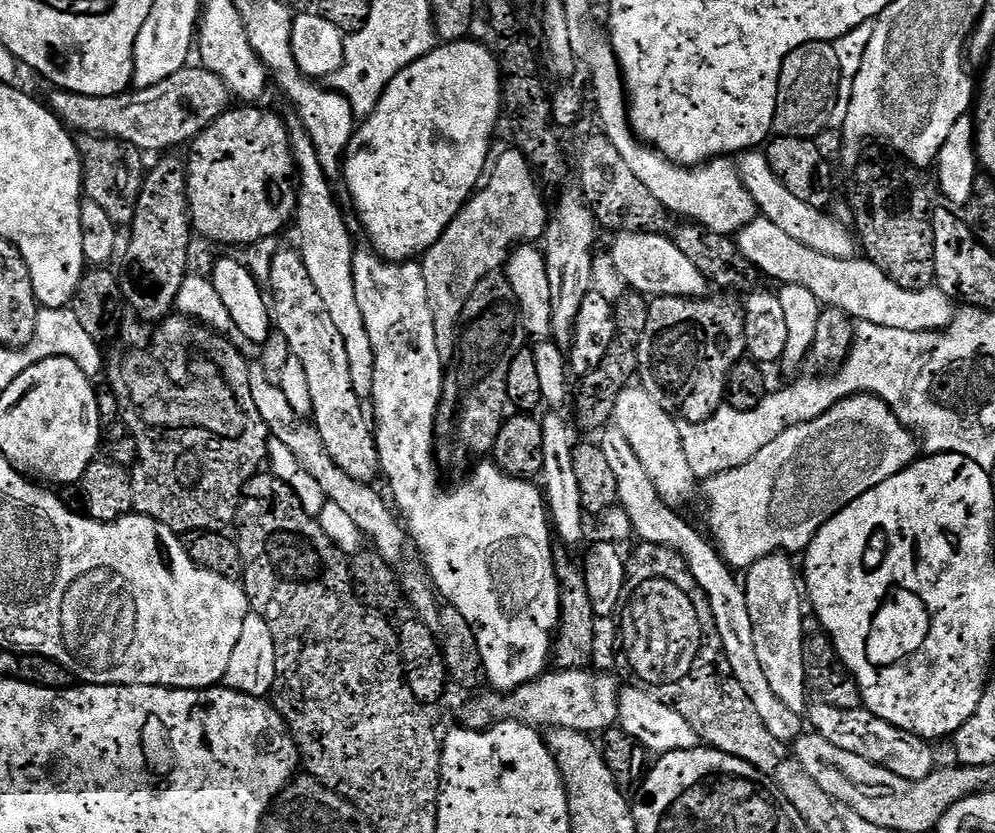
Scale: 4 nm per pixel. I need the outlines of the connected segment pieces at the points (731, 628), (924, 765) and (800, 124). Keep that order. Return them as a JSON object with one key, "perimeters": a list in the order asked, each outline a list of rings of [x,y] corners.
{"perimeters":[[[[612,426],[603,433],[603,436],[602,447],[618,482],[618,504],[630,518],[633,533],[637,537],[640,535],[639,539],[643,543],[660,544],[664,548],[672,549],[680,555],[681,560],[687,562],[694,582],[710,602],[710,610],[714,614],[714,622],[718,626],[726,658],[730,658],[730,670],[734,670],[734,678],[738,678],[750,702],[754,702],[758,718],[766,722],[766,730],[770,730],[774,738],[795,742],[805,731],[805,721],[801,713],[790,710],[790,706],[786,706],[786,702],[782,702],[782,698],[774,694],[770,681],[766,679],[766,673],[762,671],[762,665],[758,663],[758,653],[754,647],[754,626],[750,626],[750,610],[746,606],[746,594],[737,573],[728,567],[715,543],[703,531],[700,533],[694,525],[687,524],[676,513],[678,511],[673,505],[667,500],[660,499],[660,492],[654,486],[646,466],[642,466],[638,454],[634,454],[634,446],[630,446],[622,430]]],[[[816,702],[809,707],[806,720],[811,731],[826,738],[826,742],[834,742],[834,746],[850,750],[850,754],[858,754],[858,758],[866,758],[866,762],[874,762],[890,770],[890,774],[898,774],[898,778],[926,778],[937,767],[938,761],[929,741],[878,718],[863,706],[854,710],[838,710],[838,706]]],[[[815,40],[809,44],[798,46],[798,50],[790,53],[782,62],[782,70],[778,78],[778,106],[774,114],[772,130],[775,135],[790,138],[820,138],[824,127],[832,120],[836,112],[836,103],[840,100],[840,83],[843,82],[846,70],[838,62],[835,43],[826,40]]]]}

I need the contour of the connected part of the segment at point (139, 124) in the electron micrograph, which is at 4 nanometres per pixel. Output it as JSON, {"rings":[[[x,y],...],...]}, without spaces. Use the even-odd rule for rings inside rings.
{"rings":[[[189,66],[162,82],[146,88],[134,88],[118,95],[78,95],[64,89],[53,89],[48,101],[50,109],[69,129],[85,135],[108,136],[114,140],[126,141],[141,152],[160,154],[169,151],[170,146],[187,145],[212,125],[217,118],[229,111],[232,95],[228,87],[216,74],[203,66]]]}

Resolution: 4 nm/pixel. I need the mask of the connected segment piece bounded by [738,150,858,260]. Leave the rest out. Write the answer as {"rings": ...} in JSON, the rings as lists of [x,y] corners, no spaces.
{"rings":[[[749,150],[739,157],[738,167],[740,177],[744,179],[744,185],[756,198],[758,212],[761,217],[781,230],[786,230],[790,238],[802,242],[802,246],[810,246],[810,250],[818,250],[820,254],[830,254],[830,258],[857,259],[858,240],[851,231],[849,233],[842,225],[838,224],[832,217],[827,216],[827,211],[810,206],[802,202],[802,198],[794,198],[790,190],[774,174],[767,155],[760,150]]]}

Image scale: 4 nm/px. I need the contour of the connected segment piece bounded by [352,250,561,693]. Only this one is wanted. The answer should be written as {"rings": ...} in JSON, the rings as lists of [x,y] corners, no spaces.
{"rings":[[[372,250],[366,252],[357,251],[352,258],[354,266],[354,294],[358,297],[358,306],[362,310],[362,318],[366,318],[366,331],[370,334],[370,346],[374,348],[374,386],[370,397],[370,412],[374,417],[374,431],[376,434],[376,445],[380,455],[380,470],[383,479],[392,483],[392,496],[399,515],[406,521],[406,531],[411,543],[420,547],[424,555],[422,561],[437,593],[444,596],[449,605],[457,608],[459,613],[472,624],[476,632],[478,648],[481,650],[482,662],[485,663],[485,674],[487,683],[497,692],[513,692],[523,684],[529,684],[531,680],[537,680],[544,675],[550,664],[550,657],[554,652],[554,637],[556,629],[560,626],[560,583],[556,577],[556,552],[552,548],[554,542],[554,528],[550,523],[548,505],[544,499],[543,491],[535,483],[519,480],[508,476],[494,462],[480,462],[476,469],[471,469],[472,477],[465,484],[452,488],[449,492],[443,492],[440,484],[436,481],[436,472],[432,469],[433,457],[430,453],[434,448],[436,440],[436,411],[442,398],[444,389],[444,373],[446,361],[438,354],[438,342],[434,338],[434,314],[430,310],[430,298],[426,298],[426,278],[422,278],[422,270],[416,262],[393,262],[384,260],[377,256]]]}

